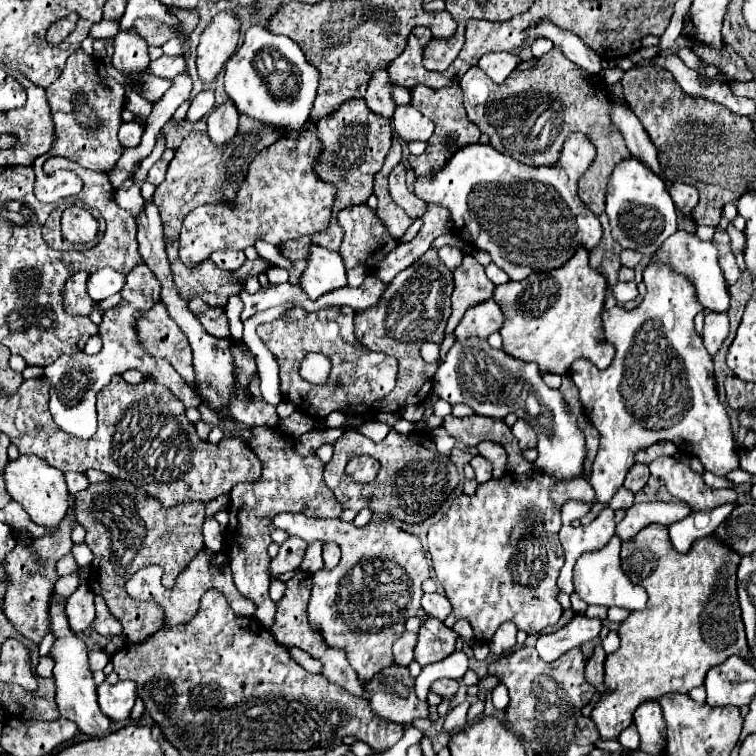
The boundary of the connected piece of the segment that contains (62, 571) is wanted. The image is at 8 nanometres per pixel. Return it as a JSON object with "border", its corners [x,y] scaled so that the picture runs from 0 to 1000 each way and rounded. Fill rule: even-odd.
{"border":[[[94,730],[87,733],[74,746],[74,754],[79,763],[95,759],[103,751]]]}

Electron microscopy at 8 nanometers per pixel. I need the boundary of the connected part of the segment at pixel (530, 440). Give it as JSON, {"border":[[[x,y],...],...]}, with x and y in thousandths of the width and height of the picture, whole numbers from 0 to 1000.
{"border":[[[685,554],[683,562],[680,562],[680,570],[683,570],[683,581],[688,583],[688,594],[701,594],[701,591],[709,591],[712,581],[709,581],[709,573],[706,567],[693,557],[693,554]]]}

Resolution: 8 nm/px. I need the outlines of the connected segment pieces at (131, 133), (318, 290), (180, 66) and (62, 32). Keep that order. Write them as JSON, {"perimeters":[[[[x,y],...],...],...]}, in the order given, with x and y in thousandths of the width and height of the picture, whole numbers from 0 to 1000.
{"perimeters":[[[[172,160],[172,163],[161,163],[159,168],[159,189],[169,197],[169,194],[183,194],[185,187],[188,187],[188,179],[190,179],[190,165],[188,163],[180,163],[180,160]]],[[[413,324],[407,340],[407,356],[402,358],[399,366],[399,382],[405,385],[405,390],[413,398],[418,398],[421,393],[458,377],[460,372],[458,372],[458,353],[452,340],[442,332]]],[[[214,73],[212,78],[198,83],[198,94],[206,102],[217,102],[217,104],[228,104],[228,102],[241,97],[245,90],[246,82],[239,74],[222,75],[222,73]]],[[[95,17],[95,22],[87,22],[85,28],[77,28],[74,33],[69,33],[69,38],[63,41],[63,54],[69,60],[77,60],[77,54],[82,54],[95,41],[98,33],[101,33],[101,20]]]]}

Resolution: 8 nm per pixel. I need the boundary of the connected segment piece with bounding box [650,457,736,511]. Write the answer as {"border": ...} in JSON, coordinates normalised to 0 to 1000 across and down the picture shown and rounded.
{"border":[[[870,604],[860,615],[860,626],[878,634],[884,649],[894,660],[910,665],[918,676],[974,665],[974,652],[968,647],[939,647],[929,628],[918,626],[907,612],[894,610],[892,604]]]}

